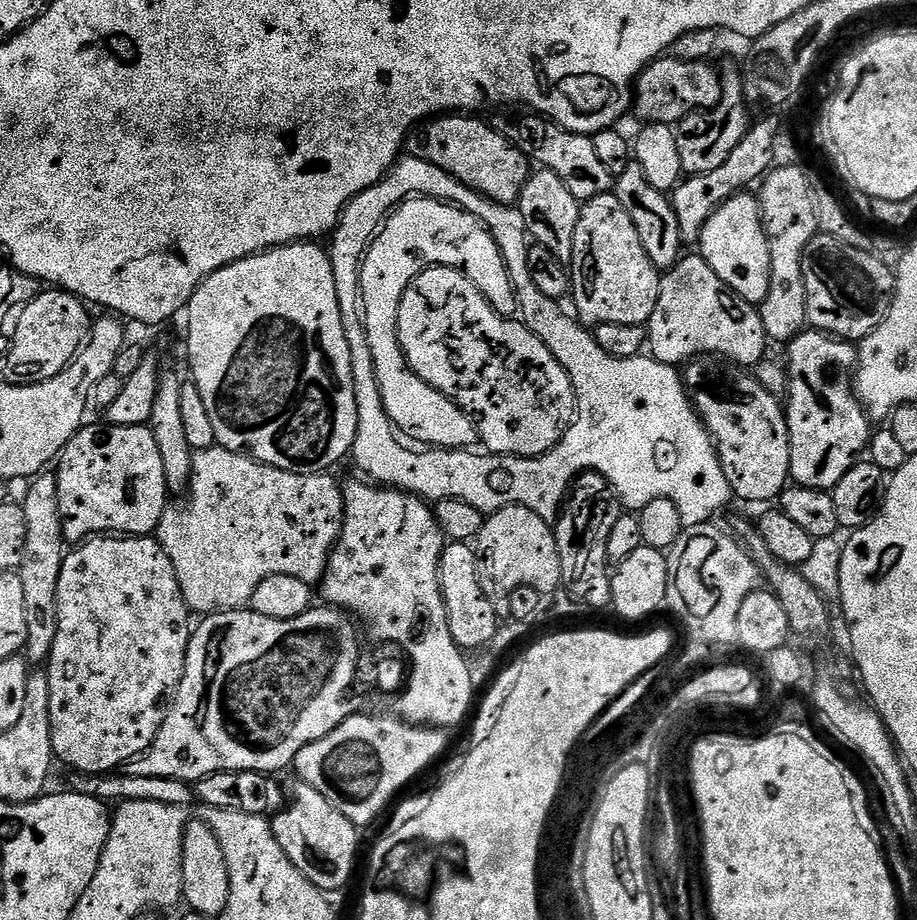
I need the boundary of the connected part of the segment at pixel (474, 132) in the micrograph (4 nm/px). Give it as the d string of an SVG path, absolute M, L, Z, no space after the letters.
M445 114L421 123L408 133L407 155L438 166L445 174L458 178L458 182L462 182L467 188L486 197L487 200L493 200L499 204L515 205L519 201L520 191L524 189L524 184L530 175L529 157L525 156L522 149L508 141L508 137L503 132L497 130L493 125L492 129L490 125L483 124L482 121L476 119L480 118L472 114Z

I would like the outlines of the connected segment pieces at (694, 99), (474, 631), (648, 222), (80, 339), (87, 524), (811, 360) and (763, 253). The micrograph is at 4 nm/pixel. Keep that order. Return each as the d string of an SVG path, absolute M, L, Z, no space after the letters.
M668 54L652 61L634 85L634 116L644 124L675 126L692 112L713 108L724 96L724 80L708 60L678 60Z
M445 543L444 553L440 556L440 589L450 634L456 645L465 650L487 649L498 627L498 613L492 600L486 598L486 590L482 590L480 571L476 565L476 550L471 543Z
M629 162L626 170L622 170L622 174L615 177L614 194L618 202L622 202L626 214L630 214L630 222L634 222L634 230L638 230L638 238L642 238L642 250L646 250L646 258L654 262L657 270L667 270L677 264L684 244L678 230L678 214L674 214L671 199L665 193L654 190L650 182L646 182L642 166Z
M63 290L41 291L32 301L24 304L22 318L18 318L18 326L10 334L14 342L14 350L8 353L12 355L10 369L13 373L16 372L15 379L20 382L49 380L58 375L62 369L67 368L76 357L76 353L84 347L90 335L90 319L88 320L87 310L89 311L85 301Z
M107 422L90 424L81 427L76 437L64 447L58 457L60 468L55 469L58 514L61 515L65 541L75 546L101 534L152 536L170 503L166 474L162 470L162 454L158 454L158 442L154 442L152 429L147 426L118 426Z
M805 330L787 341L786 415L790 434L790 470L793 485L829 491L842 474L861 459L870 435L870 417L856 398L854 373L858 348L855 343Z
M737 194L731 196L724 204L719 204L702 226L698 241L699 255L704 261L738 293L743 300L760 305L770 290L772 263L768 235L764 221L760 218L760 202L755 195Z

